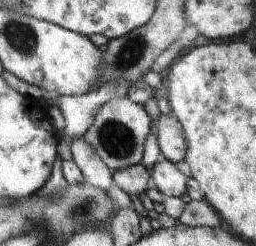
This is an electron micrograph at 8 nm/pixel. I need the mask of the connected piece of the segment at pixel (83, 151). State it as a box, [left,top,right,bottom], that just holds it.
[70,136,113,191]

